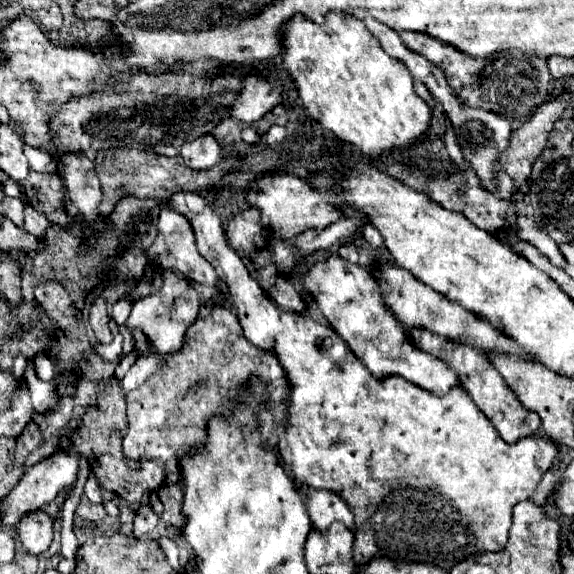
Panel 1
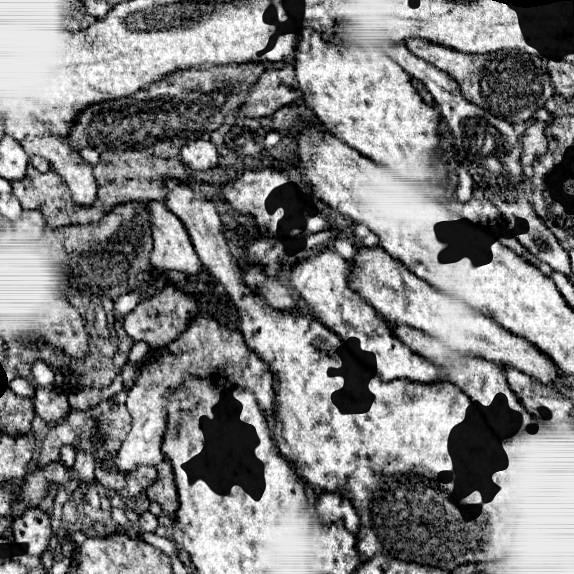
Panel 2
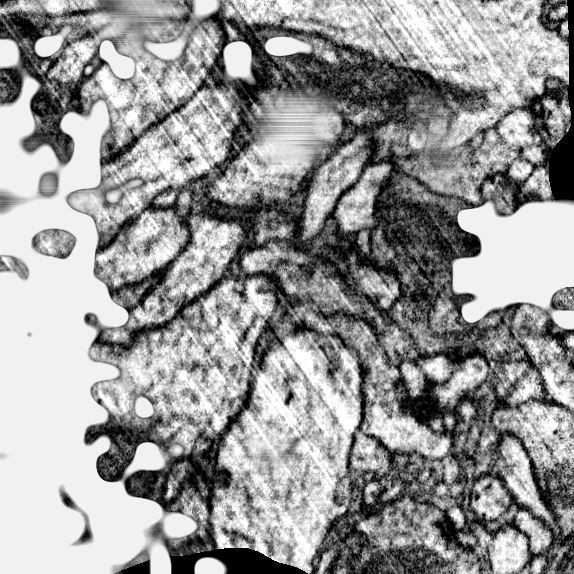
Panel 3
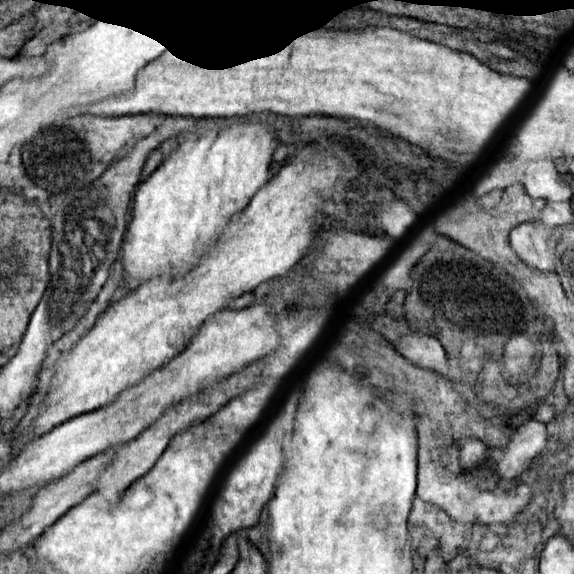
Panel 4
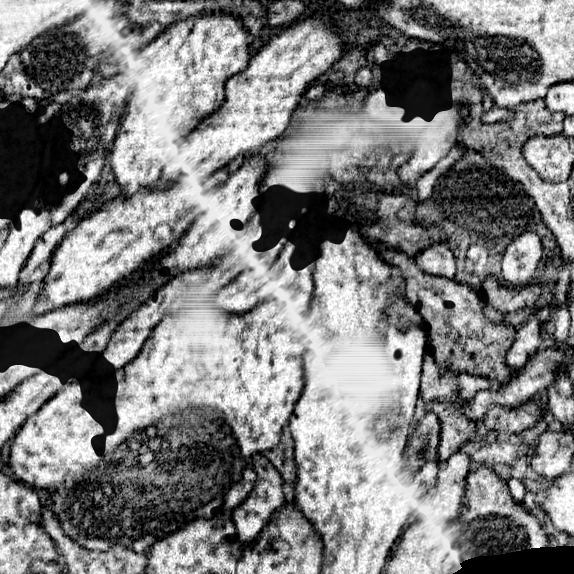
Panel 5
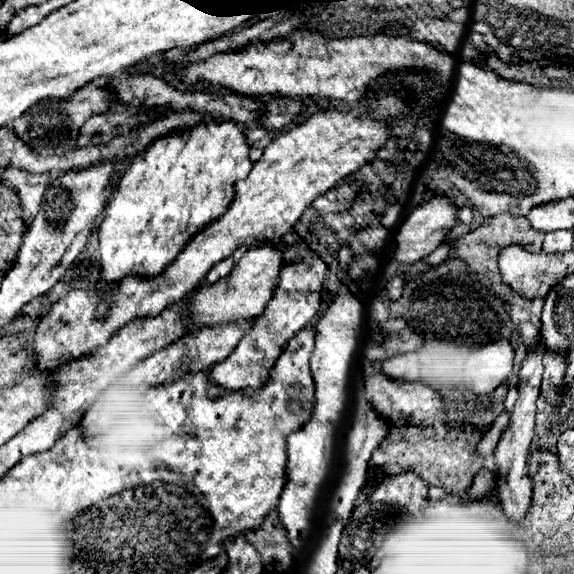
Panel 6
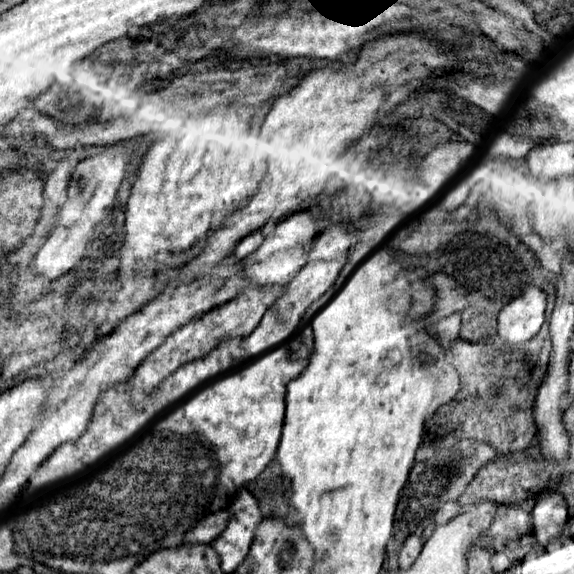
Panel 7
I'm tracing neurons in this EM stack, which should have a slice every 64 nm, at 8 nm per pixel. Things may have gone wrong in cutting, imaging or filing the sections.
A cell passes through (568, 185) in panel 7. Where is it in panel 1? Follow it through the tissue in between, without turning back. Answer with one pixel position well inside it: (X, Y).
(13, 208)

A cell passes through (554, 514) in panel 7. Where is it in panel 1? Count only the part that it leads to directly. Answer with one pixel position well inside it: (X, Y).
(35, 531)

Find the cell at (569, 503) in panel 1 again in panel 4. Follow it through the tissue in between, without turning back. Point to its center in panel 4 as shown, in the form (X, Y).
(18, 568)

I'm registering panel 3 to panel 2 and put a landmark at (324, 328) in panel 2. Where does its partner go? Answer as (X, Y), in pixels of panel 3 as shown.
(198, 294)

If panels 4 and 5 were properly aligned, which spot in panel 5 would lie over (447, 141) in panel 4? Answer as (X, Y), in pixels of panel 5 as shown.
(421, 19)

